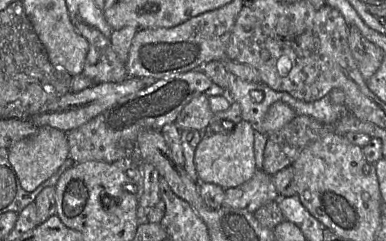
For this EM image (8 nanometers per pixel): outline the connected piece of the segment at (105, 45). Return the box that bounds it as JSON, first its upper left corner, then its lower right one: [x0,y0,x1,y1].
[73,21,128,84]

